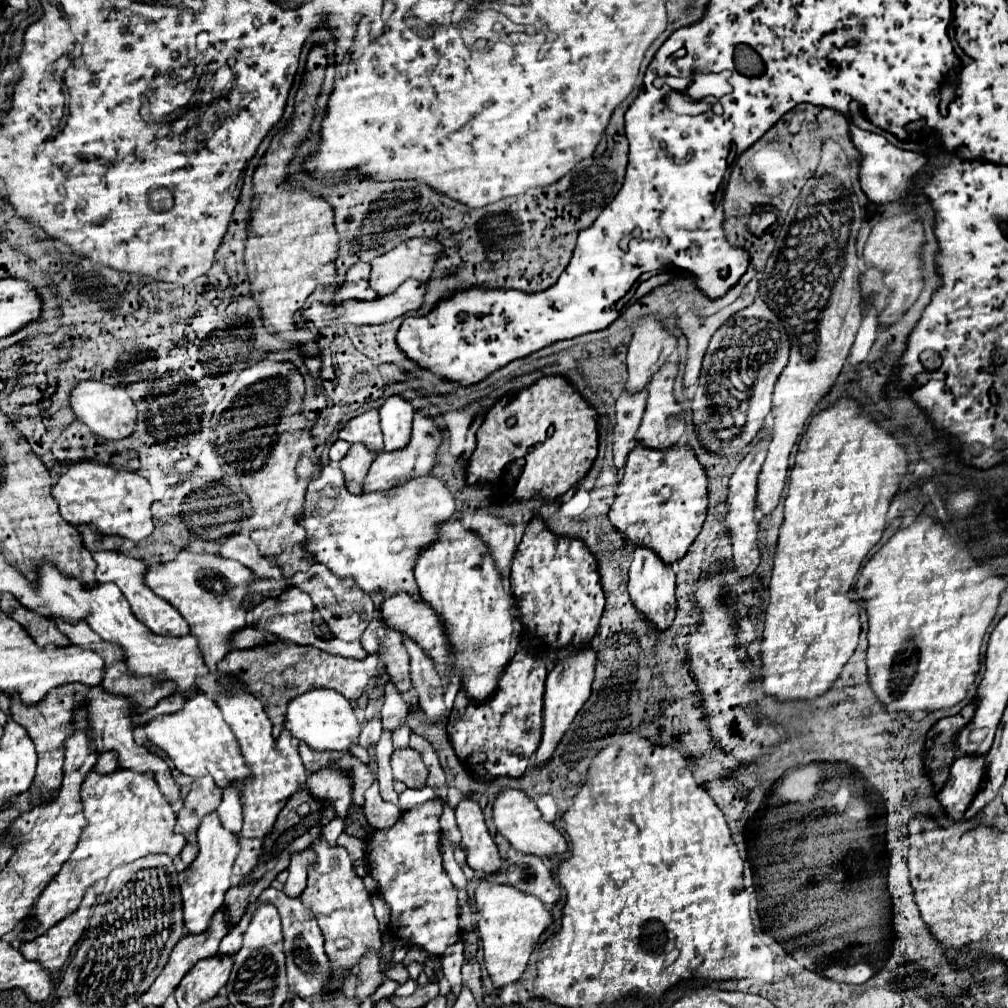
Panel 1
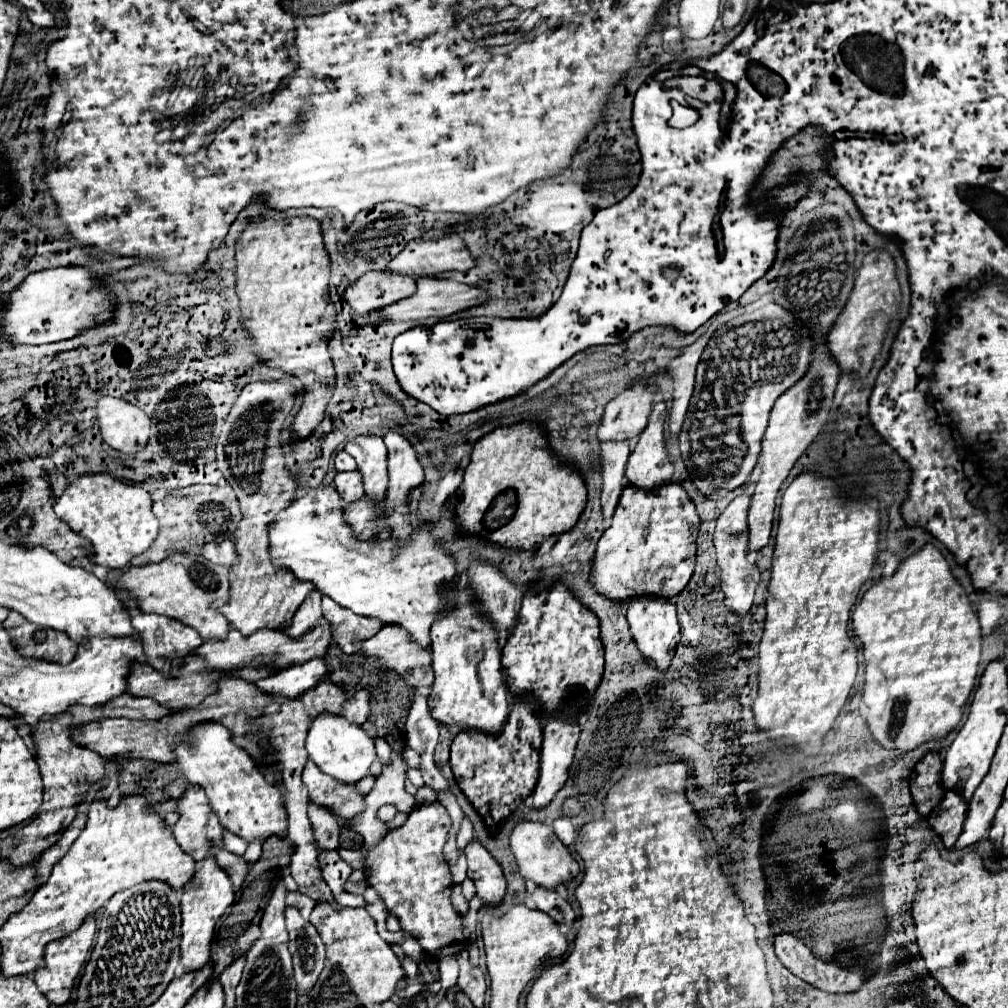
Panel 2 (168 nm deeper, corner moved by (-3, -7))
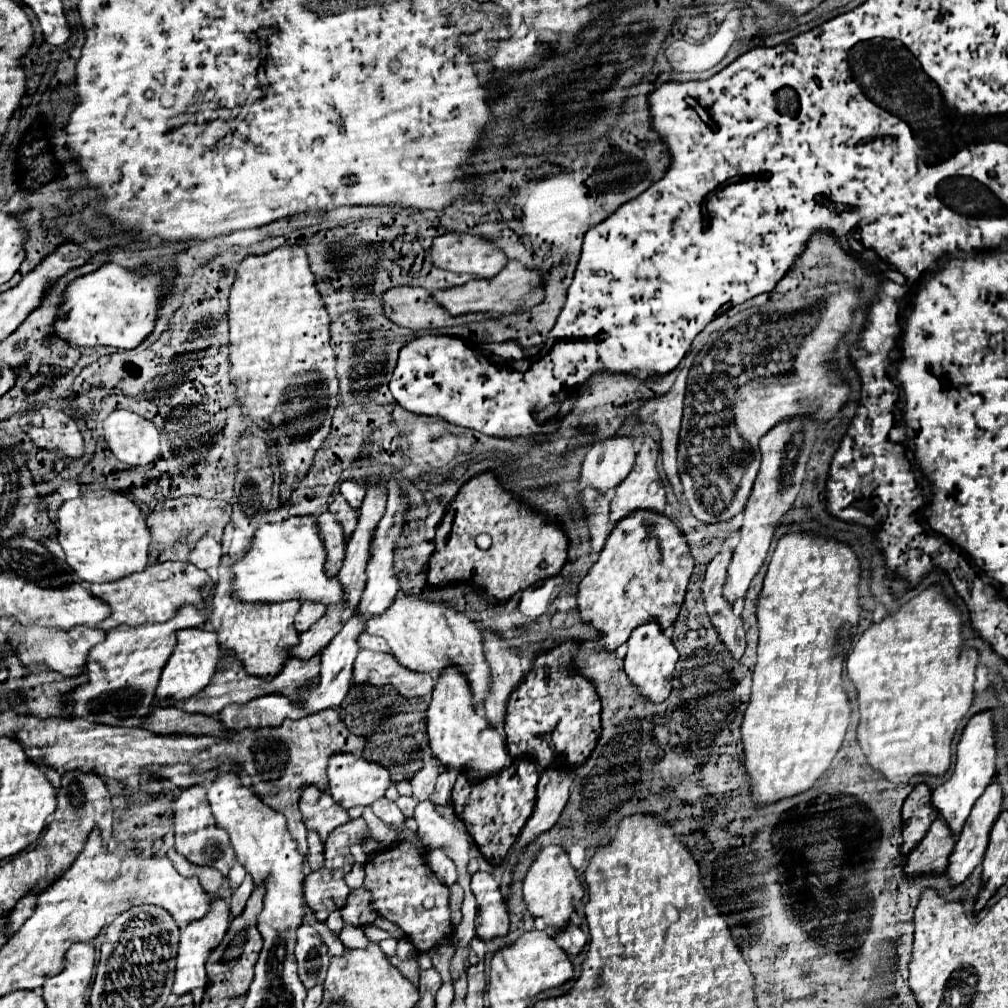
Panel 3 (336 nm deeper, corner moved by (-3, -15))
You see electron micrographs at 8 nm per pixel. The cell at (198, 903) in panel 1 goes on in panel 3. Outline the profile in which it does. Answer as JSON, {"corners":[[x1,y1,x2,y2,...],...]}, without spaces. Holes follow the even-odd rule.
{"corners":[[213,899,211,901,211,911,207,913,207,919,195,921,191,925,187,925,181,931,181,941,179,941,179,953,177,953,177,969,175,969,175,983,173,983,173,993,177,997,181,995,193,995,193,1003,195,1007,199,1007,199,1003,203,1001,203,993,207,987,207,973,205,973,205,963,209,959,209,953,213,949,219,947,219,943,223,941,227,927,229,927,229,907,225,899]]}

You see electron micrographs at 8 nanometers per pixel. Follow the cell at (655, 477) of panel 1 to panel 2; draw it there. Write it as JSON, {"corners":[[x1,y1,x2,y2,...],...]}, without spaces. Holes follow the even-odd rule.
{"corners":[[665,483,653,491,635,489,627,485,621,493,619,505,611,519,611,525,599,539,595,559,593,559,593,583,599,593,607,593,609,599,625,601,635,595,659,595,673,597,685,589,693,567,695,567,695,541,699,533,701,517,695,503,687,495,681,483]]}

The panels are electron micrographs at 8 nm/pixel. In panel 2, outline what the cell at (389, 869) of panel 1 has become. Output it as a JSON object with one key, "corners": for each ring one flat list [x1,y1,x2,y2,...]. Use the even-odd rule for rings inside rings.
{"corners":[[439,801,417,805,401,827,391,829,383,841,369,851,365,861,367,883,381,895,387,911,399,919,401,929,413,935,425,953,435,959,457,955,465,947,461,915,449,901,453,885,451,871,443,859,449,827,451,819]]}

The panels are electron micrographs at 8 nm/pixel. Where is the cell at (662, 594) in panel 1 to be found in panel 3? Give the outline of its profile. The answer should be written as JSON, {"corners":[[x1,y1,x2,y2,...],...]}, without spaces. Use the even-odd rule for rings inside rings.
{"corners":[[645,623,631,633,627,645,629,645,629,651,627,651,623,669,625,669,631,685,635,685,637,691,645,699,649,699,653,703,663,703,671,693,673,671,675,671,675,663,679,659,679,653,673,647,671,639,665,637,665,633,659,629,657,623]]}

